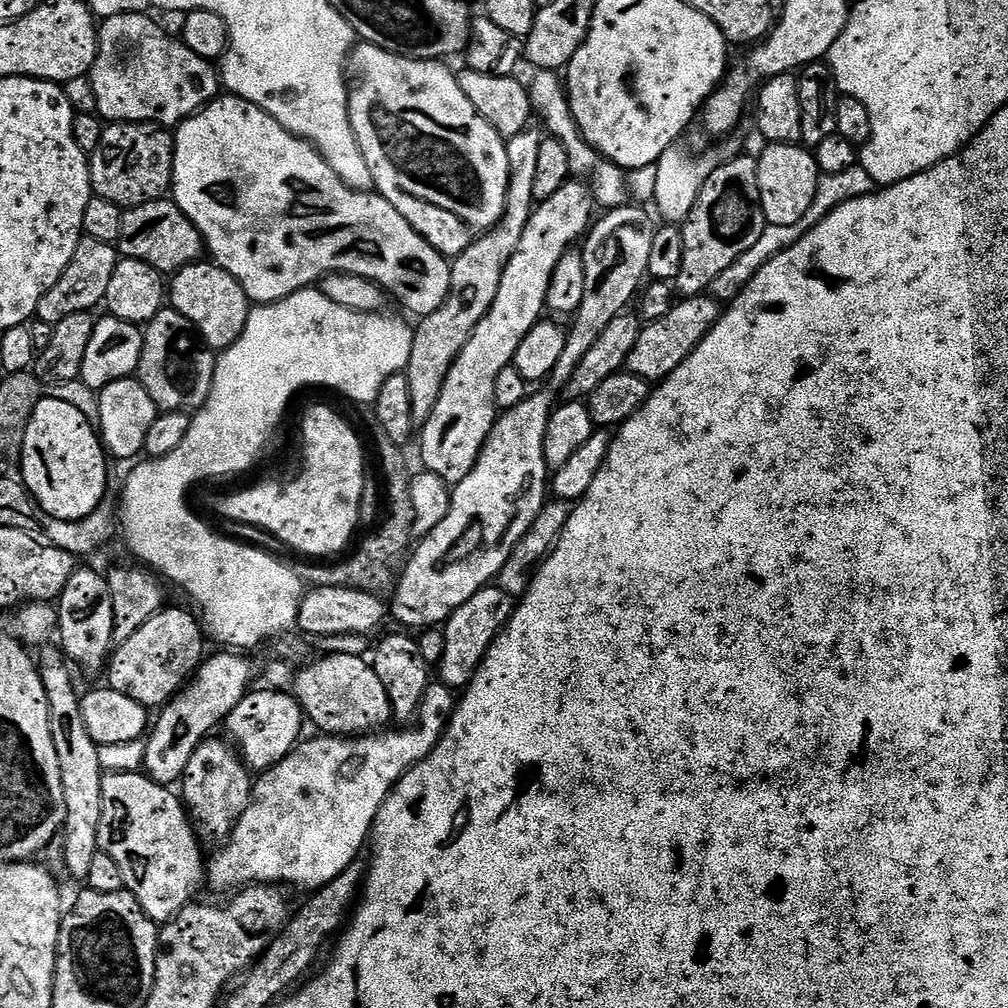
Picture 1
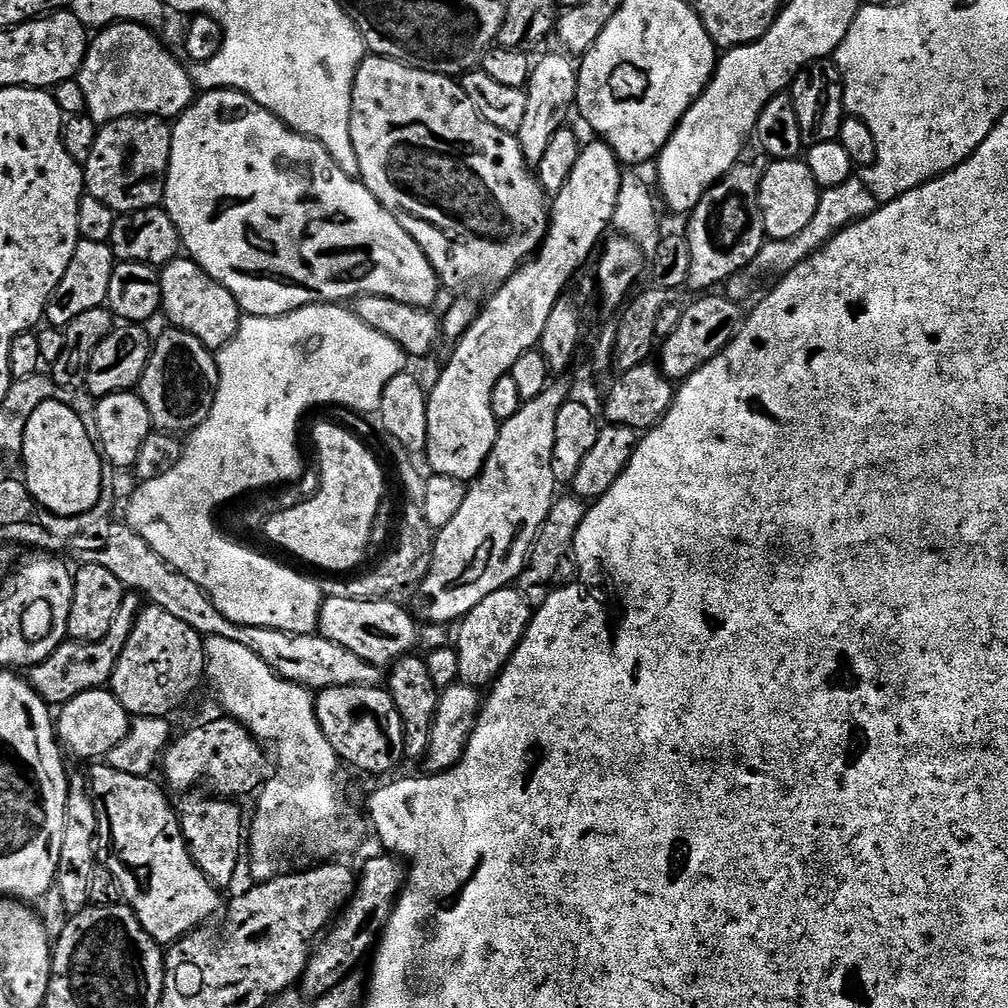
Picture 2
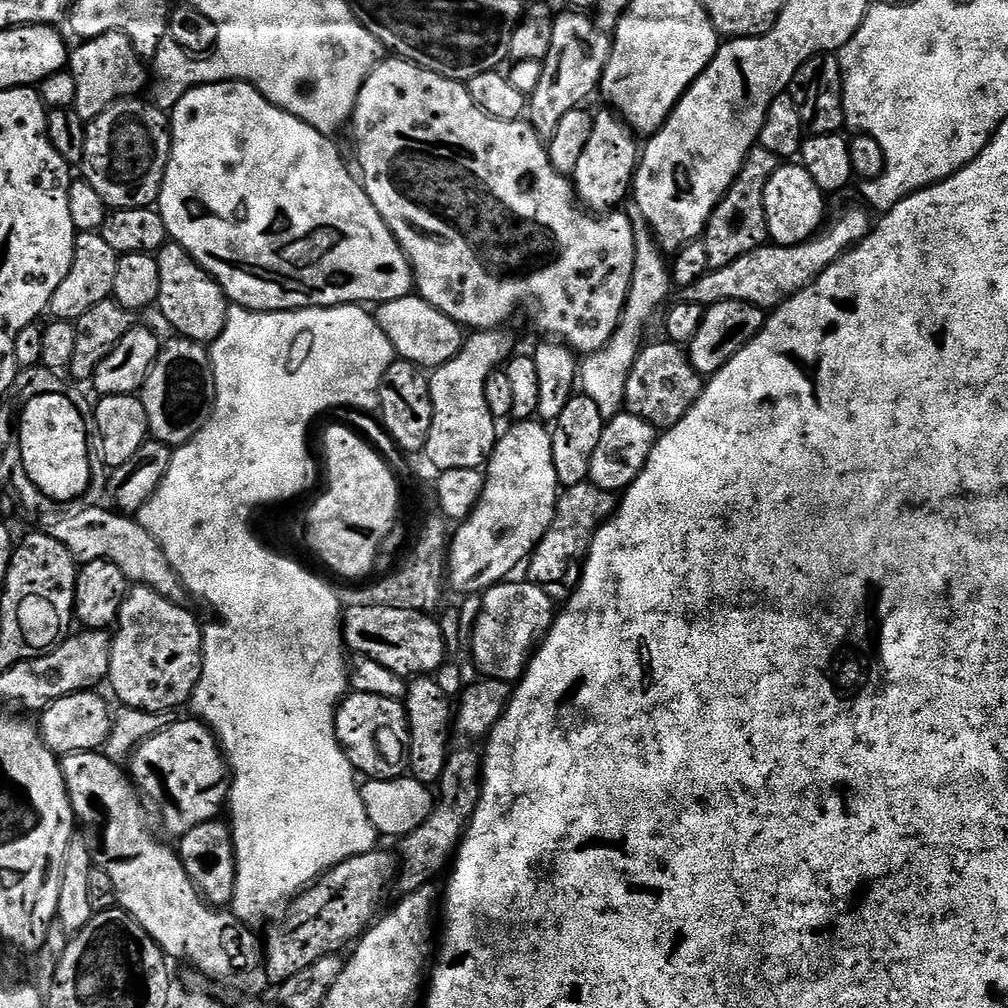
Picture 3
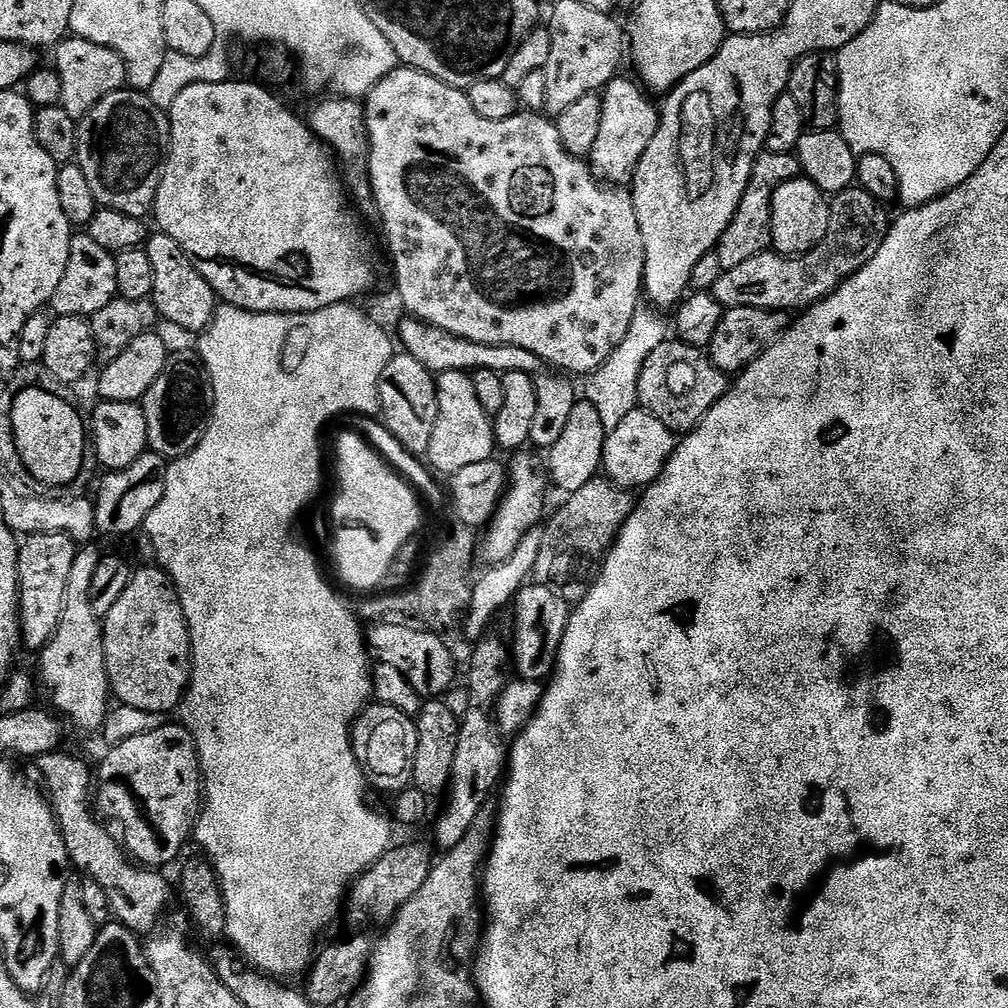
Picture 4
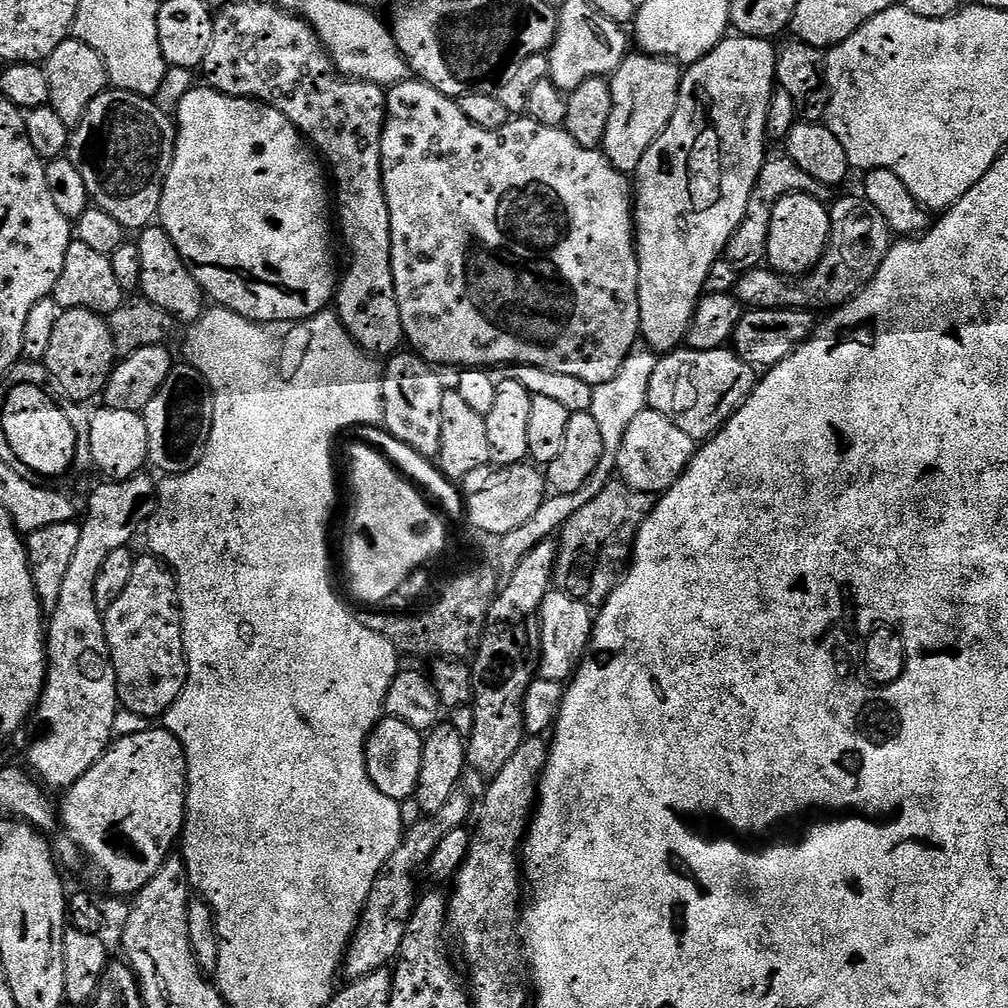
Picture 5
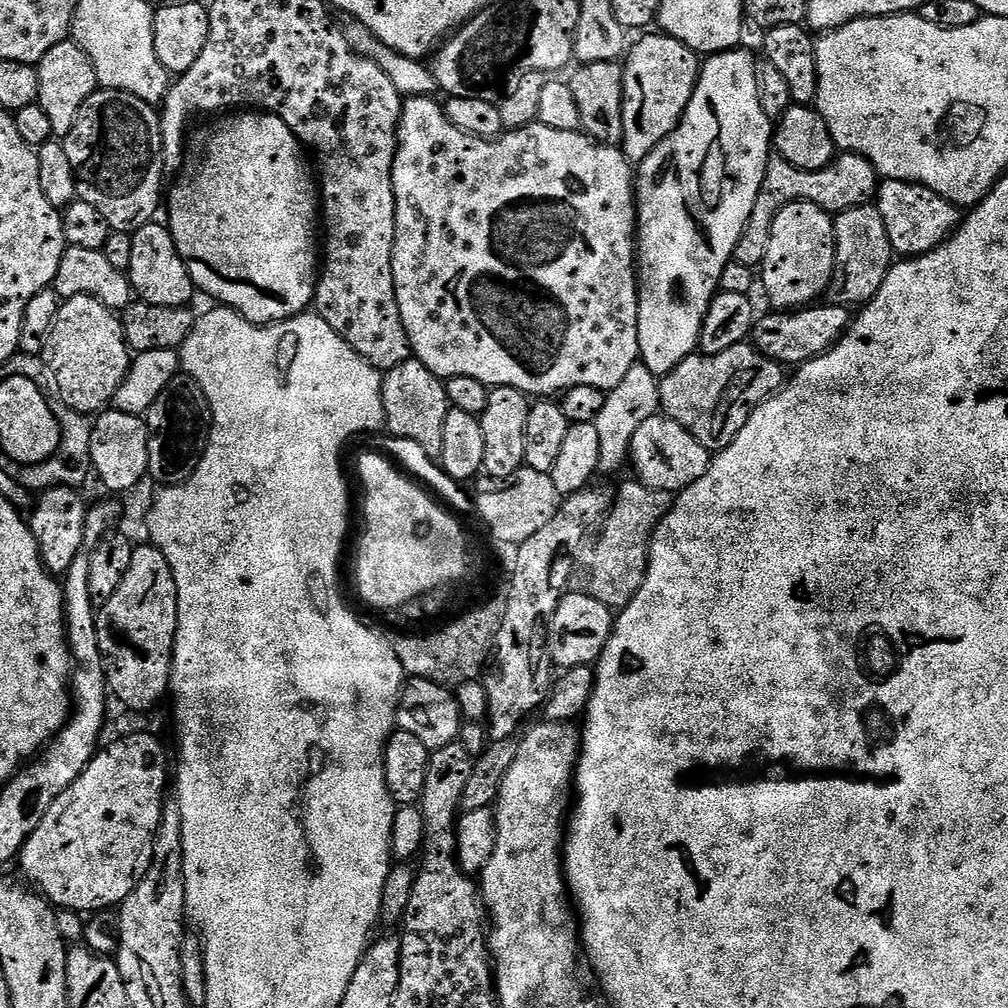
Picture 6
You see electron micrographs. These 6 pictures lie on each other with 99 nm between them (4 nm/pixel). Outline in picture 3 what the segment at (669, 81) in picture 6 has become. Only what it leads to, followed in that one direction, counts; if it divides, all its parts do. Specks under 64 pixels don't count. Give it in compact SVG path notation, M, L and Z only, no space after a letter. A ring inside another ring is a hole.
M597 111L593 115L590 142L586 142L586 150L570 177L579 203L596 214L607 214L619 209L623 205L620 203L629 199L638 163L637 137L615 111L607 111Z

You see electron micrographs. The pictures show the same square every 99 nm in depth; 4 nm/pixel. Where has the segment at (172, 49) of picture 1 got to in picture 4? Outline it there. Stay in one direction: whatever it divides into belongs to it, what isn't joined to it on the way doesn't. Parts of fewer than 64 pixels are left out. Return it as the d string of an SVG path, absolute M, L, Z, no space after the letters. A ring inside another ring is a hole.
M65 38L55 45L55 52L54 67L60 79L59 105L66 110L66 114L82 118L98 102L102 102L106 94L119 92L127 85L128 71L122 58L106 46L98 46L94 42L79 38Z

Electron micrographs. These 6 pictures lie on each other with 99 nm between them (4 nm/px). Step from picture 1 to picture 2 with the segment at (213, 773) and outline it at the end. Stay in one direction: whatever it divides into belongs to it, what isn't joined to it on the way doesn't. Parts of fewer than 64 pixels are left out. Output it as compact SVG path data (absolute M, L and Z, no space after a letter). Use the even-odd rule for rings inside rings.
M192 794L187 797L188 800L184 804L184 809L181 807L179 809L178 815L180 817L180 828L184 832L184 840L188 844L188 849L190 850L190 854L194 858L196 865L200 870L202 870L202 874L206 874L206 878L208 881L215 886L216 889L218 890L225 890L224 888L228 888L232 884L232 879L235 878L236 876L236 871L239 870L240 868L240 847L243 846L245 847L246 844L246 816L243 816L242 813L240 813L240 808L235 799L232 798L213 798L211 795L208 796L196 796L200 794Z

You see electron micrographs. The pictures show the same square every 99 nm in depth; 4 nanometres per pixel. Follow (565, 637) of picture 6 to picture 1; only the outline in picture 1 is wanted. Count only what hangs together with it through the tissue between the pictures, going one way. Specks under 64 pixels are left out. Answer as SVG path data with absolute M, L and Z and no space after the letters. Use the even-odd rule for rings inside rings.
M489 586L478 590L478 594L470 598L470 602L462 602L462 606L454 610L454 614L442 628L446 638L446 650L443 651L442 662L438 666L439 683L453 690L463 690L468 687L482 658L507 626L508 619L512 617L513 607L513 597L507 596L499 586Z

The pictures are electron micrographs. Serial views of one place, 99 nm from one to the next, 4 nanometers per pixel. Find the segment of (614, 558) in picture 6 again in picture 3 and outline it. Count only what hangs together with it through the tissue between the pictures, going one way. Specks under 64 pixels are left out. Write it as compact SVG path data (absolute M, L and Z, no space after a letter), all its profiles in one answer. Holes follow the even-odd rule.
M591 482L564 488L556 502L556 513L554 522L550 522L550 530L546 530L546 534L526 561L527 583L541 586L562 583L572 564L579 565L587 557L596 531L613 516L617 507L618 500L613 493L602 490Z

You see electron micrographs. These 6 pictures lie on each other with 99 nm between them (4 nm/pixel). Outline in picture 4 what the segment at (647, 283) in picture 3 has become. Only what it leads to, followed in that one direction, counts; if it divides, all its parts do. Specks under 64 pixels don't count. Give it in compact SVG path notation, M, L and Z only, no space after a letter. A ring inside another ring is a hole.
M641 306L637 308L634 319L630 322L630 328L618 349L614 350L607 362L598 371L591 373L586 379L585 399L591 402L605 429L613 430L626 418L627 414L637 409L639 400L637 398L638 378L641 376L642 366L646 358L650 356L668 338L666 326L660 315L653 307Z

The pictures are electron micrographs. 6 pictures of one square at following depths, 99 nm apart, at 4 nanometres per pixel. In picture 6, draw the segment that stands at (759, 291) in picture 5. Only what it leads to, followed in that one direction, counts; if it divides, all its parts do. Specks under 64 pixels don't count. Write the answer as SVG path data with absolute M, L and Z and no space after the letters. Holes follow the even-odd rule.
M869 202L862 206L854 206L850 210L839 213L835 217L834 223L836 225L836 274L832 278L830 285L830 300L833 304L839 304L841 306L863 306L868 303L869 300L874 298L874 294L878 294L878 290L882 290L882 284L886 282L886 274L891 270L894 263L894 253L892 250L892 243L890 242L890 234L886 234L886 222L882 222L882 214L877 210L875 203Z

